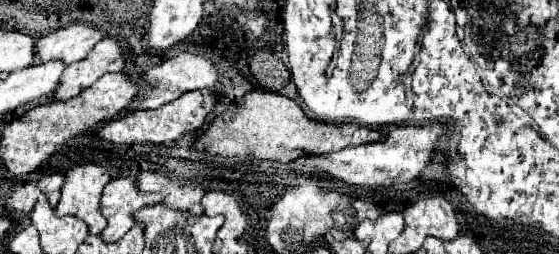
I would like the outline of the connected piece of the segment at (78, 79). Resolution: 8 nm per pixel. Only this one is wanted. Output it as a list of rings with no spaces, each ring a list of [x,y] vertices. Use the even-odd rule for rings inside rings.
[[[112,37],[102,39],[92,53],[66,67],[62,73],[56,99],[70,99],[80,95],[84,89],[88,89],[92,83],[96,83],[102,75],[112,71],[122,71],[126,67],[126,53],[120,47],[120,43]]]

